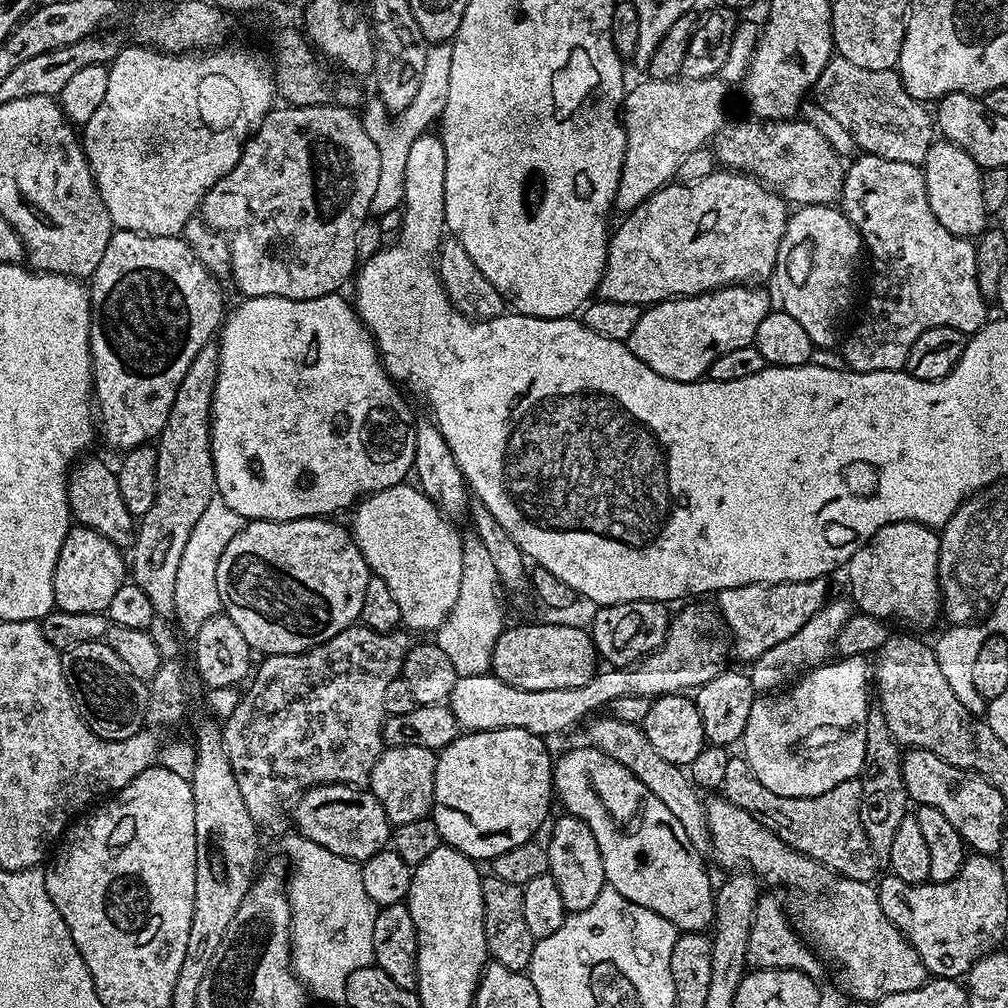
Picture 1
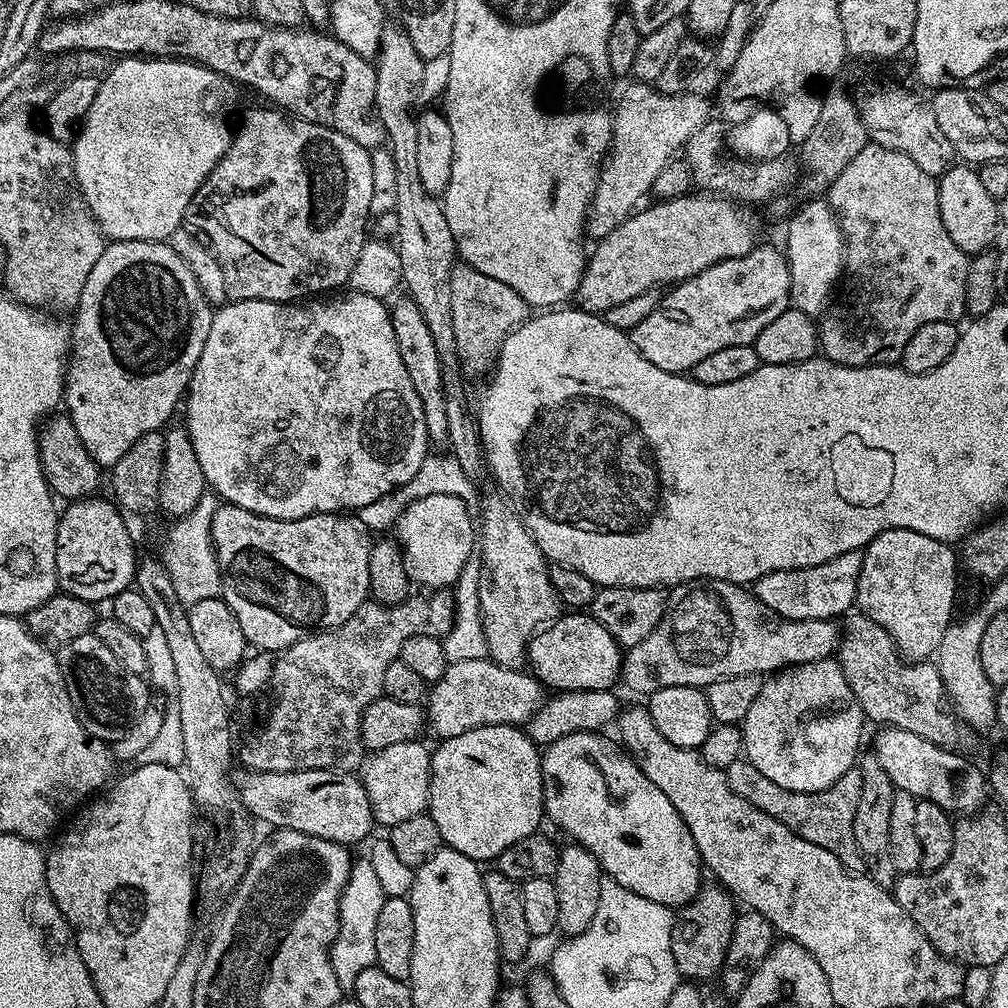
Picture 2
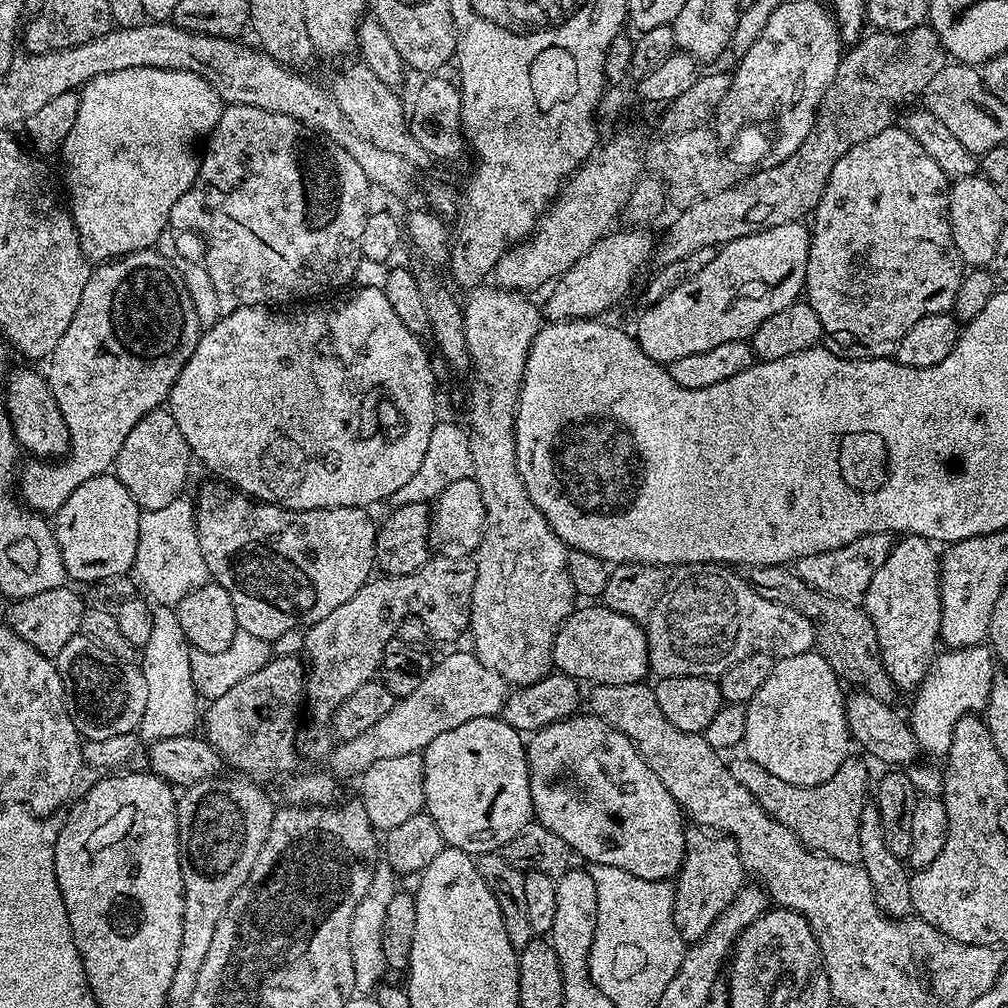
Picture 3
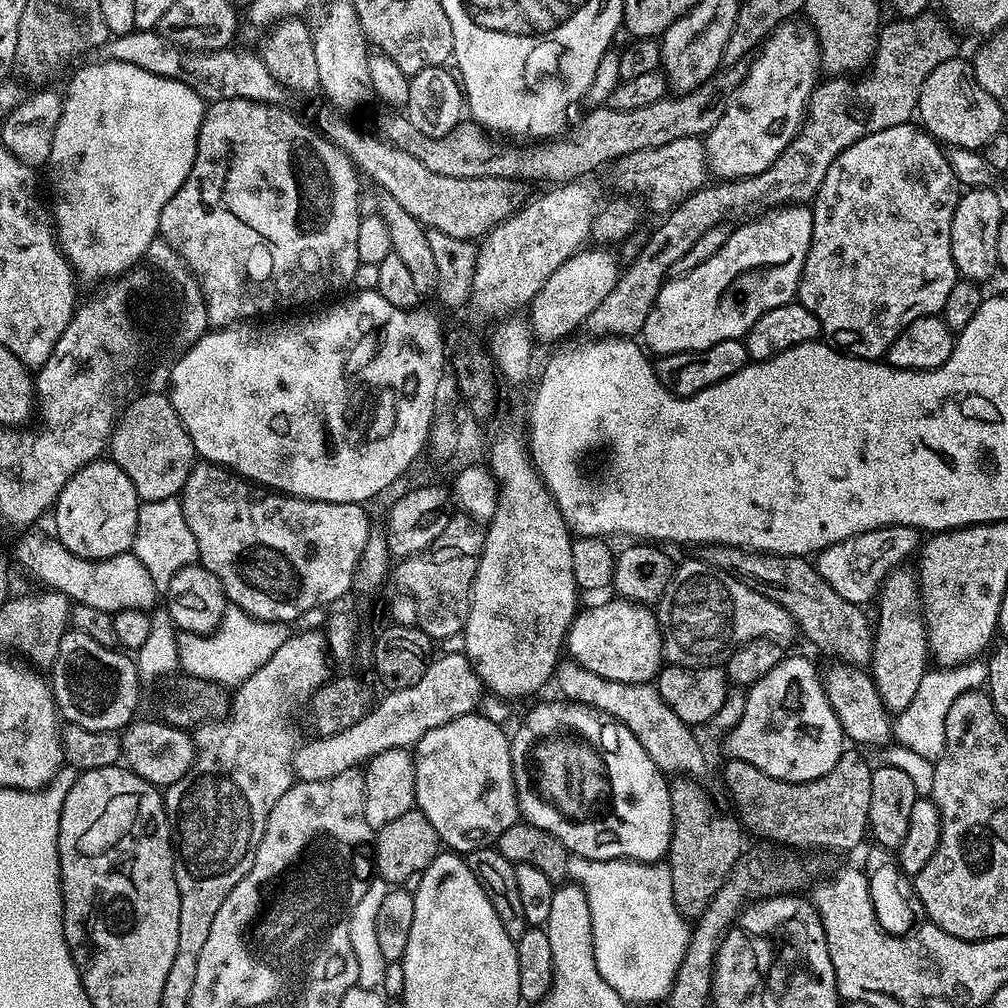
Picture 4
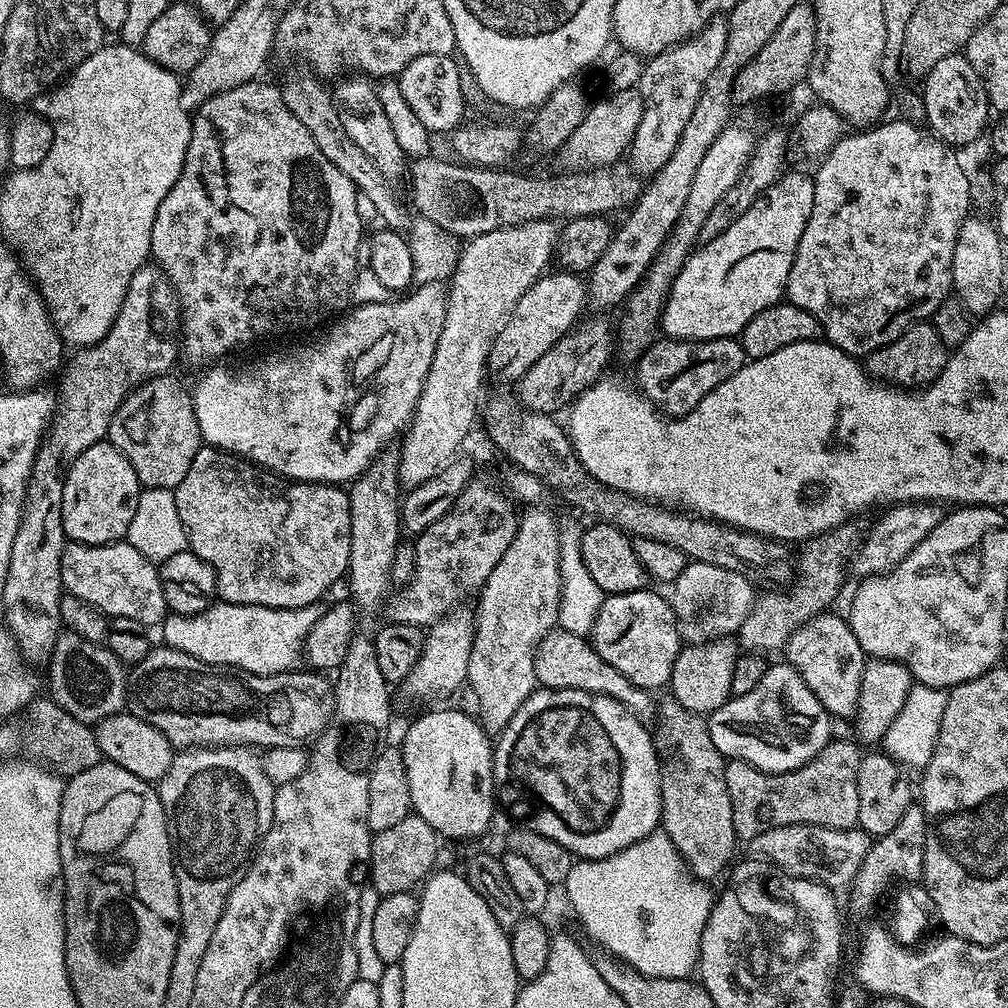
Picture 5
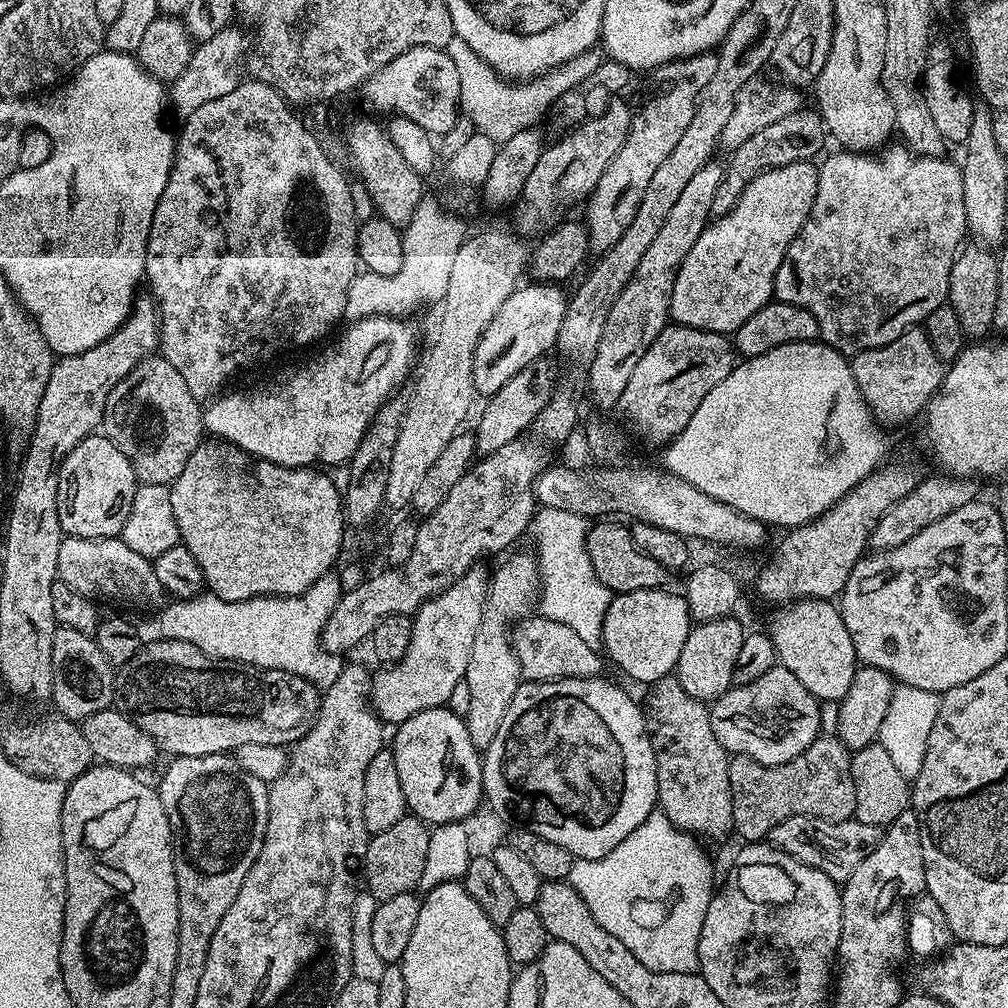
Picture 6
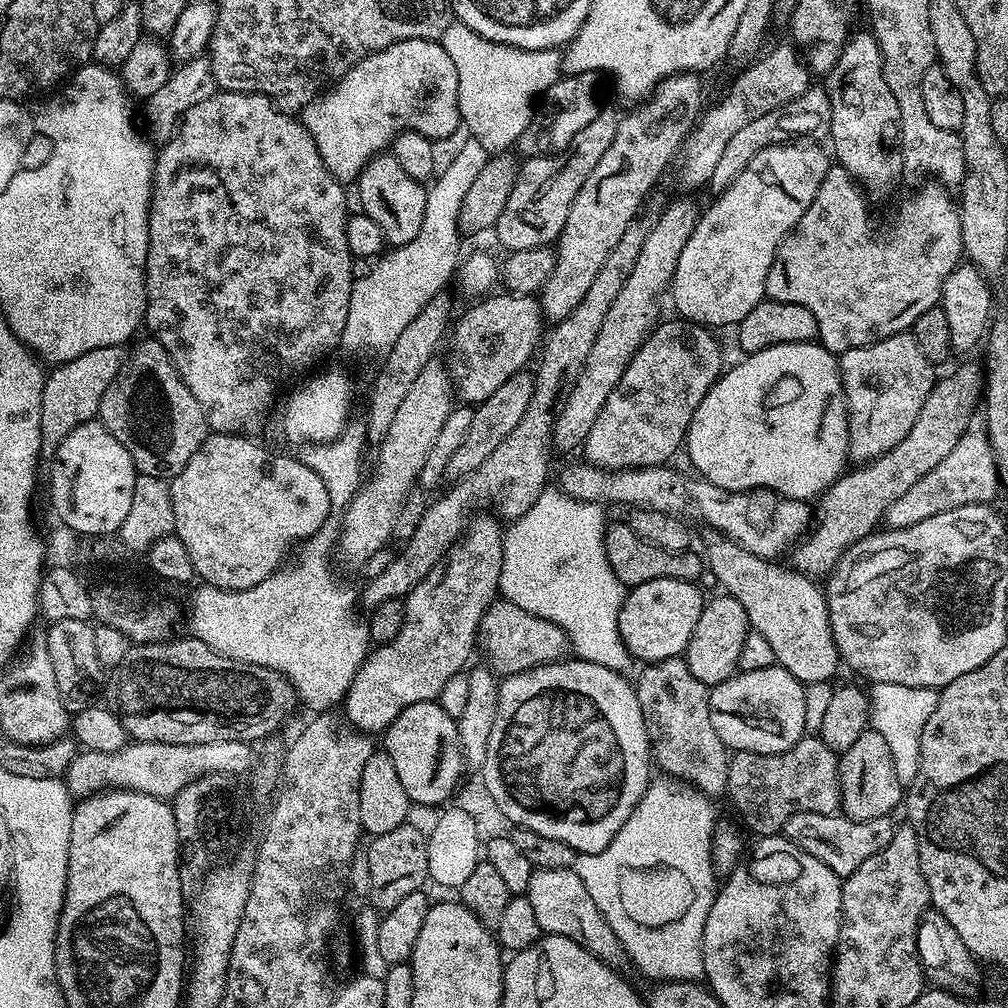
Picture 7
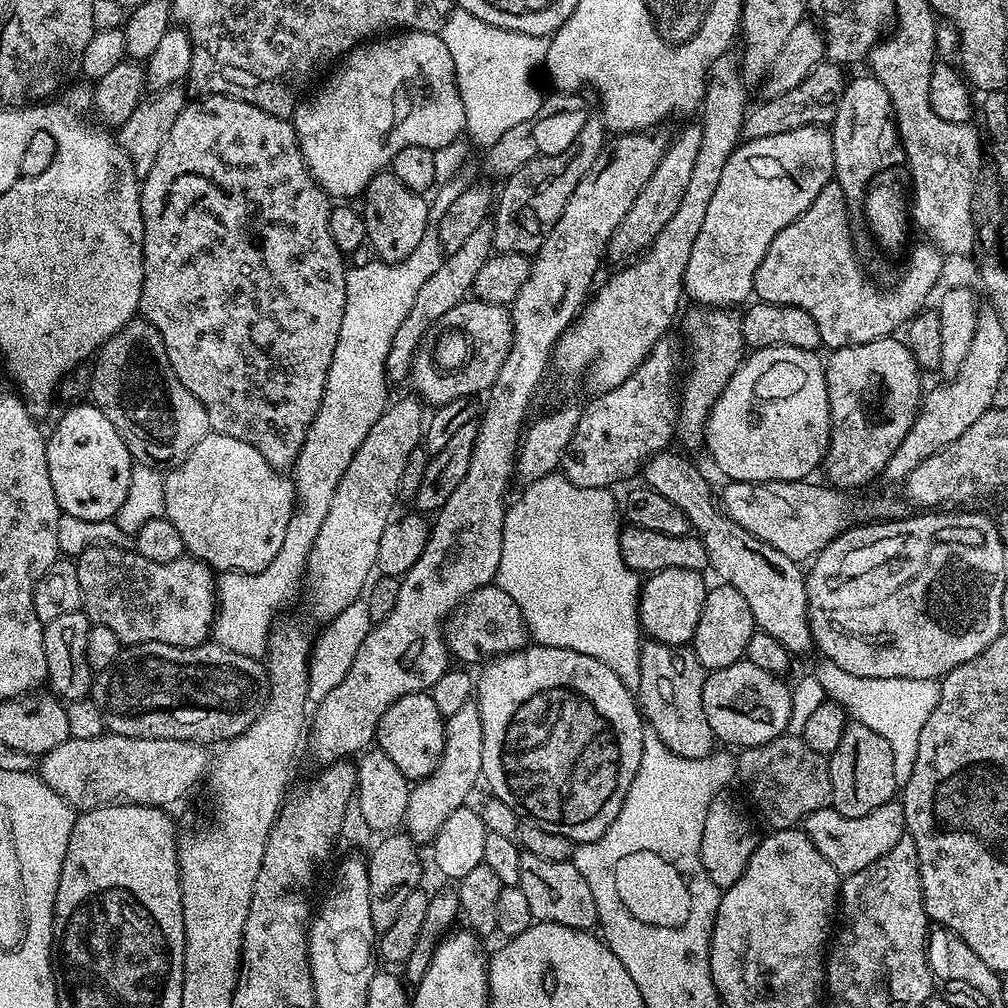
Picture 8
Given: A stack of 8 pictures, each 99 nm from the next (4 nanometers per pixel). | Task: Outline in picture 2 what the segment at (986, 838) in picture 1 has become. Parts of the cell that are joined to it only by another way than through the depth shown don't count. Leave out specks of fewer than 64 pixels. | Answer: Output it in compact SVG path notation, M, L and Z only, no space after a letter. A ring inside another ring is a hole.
M881 727L873 742L871 751L882 762L882 770L890 774L890 782L899 791L916 797L917 800L929 800L942 806L950 814L976 814L981 811L986 794L986 776L976 764L968 761L967 755L958 751L934 746L910 730Z

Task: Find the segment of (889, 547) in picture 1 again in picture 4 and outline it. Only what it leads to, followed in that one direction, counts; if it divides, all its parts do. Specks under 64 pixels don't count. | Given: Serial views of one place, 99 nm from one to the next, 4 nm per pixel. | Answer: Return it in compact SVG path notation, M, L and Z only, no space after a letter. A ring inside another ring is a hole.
M897 570L884 579L878 592L880 621L875 621L872 637L872 659L870 675L884 707L895 714L910 706L924 673L930 668L928 633L923 615L918 608L918 580L905 570ZM916 608L916 612L914 611Z

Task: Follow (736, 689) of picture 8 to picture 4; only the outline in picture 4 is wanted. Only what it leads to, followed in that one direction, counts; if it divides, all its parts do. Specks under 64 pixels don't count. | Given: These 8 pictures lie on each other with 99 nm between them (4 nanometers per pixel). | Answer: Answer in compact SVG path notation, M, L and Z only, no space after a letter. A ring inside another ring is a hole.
M806 657L777 659L774 670L747 693L742 718L726 732L731 759L750 762L770 778L786 782L810 782L834 770L834 762L846 751L846 737L824 693L821 673Z

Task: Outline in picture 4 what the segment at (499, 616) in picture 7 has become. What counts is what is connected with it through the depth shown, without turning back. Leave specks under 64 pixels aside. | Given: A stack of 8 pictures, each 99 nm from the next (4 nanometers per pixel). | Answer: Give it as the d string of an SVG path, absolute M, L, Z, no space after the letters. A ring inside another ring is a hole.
M564 658L557 663L554 673L554 684L560 687L559 695L565 700L585 704L597 708L600 712L610 714L615 720L621 720L642 742L642 750L650 754L650 758L665 774L692 774L695 768L704 764L704 752L696 741L691 727L666 706L662 694L655 683L627 684L610 678L602 678L602 674L594 674L594 670L586 670L586 666L577 664L571 658Z

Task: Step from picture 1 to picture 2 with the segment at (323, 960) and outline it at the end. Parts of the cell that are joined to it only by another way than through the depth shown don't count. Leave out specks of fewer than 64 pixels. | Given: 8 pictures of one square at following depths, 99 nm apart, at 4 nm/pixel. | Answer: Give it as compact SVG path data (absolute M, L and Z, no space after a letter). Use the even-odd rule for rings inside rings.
M368 858L357 859L352 865L352 873L344 893L340 896L340 929L330 949L334 974L338 978L341 989L350 990L354 986L354 978L362 974L362 970L373 967L376 962L374 954L374 925L378 923L378 910L382 910L382 902L386 898L374 868Z

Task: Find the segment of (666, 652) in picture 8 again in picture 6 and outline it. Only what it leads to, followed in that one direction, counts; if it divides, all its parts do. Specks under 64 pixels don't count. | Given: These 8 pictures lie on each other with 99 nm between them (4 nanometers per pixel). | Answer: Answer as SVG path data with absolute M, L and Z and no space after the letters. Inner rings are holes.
M675 675L663 676L657 680L655 684L647 689L648 701L643 701L642 711L644 714L644 722L648 725L648 736L652 739L652 749L656 755L656 798L658 801L659 811L664 812L670 822L674 822L676 828L680 828L683 832L691 832L697 838L705 836L708 840L720 840L727 832L733 831L732 827L732 799L730 798L730 770L728 769L728 761L730 753L722 746L722 742L718 742L718 738L714 738L714 726L712 725L712 714L709 705L703 700L694 698L690 694L686 694L686 690L682 690L682 682L676 679Z

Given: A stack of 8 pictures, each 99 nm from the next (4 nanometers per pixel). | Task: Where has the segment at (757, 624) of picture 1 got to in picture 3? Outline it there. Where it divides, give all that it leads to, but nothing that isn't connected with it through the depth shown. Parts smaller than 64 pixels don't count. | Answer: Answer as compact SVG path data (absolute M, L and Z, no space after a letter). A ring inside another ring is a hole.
M893 533L866 534L838 550L826 550L822 554L810 554L806 558L795 561L794 571L811 588L816 588L819 592L824 592L839 600L860 602L863 601L866 590L870 586L870 578L874 578L874 574L878 574L878 566L882 566L882 562L886 562L893 543Z

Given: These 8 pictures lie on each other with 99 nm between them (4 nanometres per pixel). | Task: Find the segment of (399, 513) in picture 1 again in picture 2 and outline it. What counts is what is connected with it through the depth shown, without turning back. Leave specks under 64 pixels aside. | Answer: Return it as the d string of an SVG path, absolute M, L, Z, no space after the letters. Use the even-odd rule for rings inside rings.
M433 494L408 504L395 520L395 530L409 577L427 590L451 589L467 560L474 556L478 544L473 516L468 513L462 498L451 494Z

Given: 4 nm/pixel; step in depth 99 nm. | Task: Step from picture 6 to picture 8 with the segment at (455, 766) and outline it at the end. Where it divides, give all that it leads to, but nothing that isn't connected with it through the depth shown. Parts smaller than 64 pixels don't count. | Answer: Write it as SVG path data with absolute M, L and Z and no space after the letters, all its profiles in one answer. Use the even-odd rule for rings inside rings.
M428 692L400 696L398 702L389 706L378 722L375 747L384 751L386 758L390 758L390 762L402 770L409 782L425 780L442 758L445 719L442 714L438 714L438 706L434 706L434 698Z

